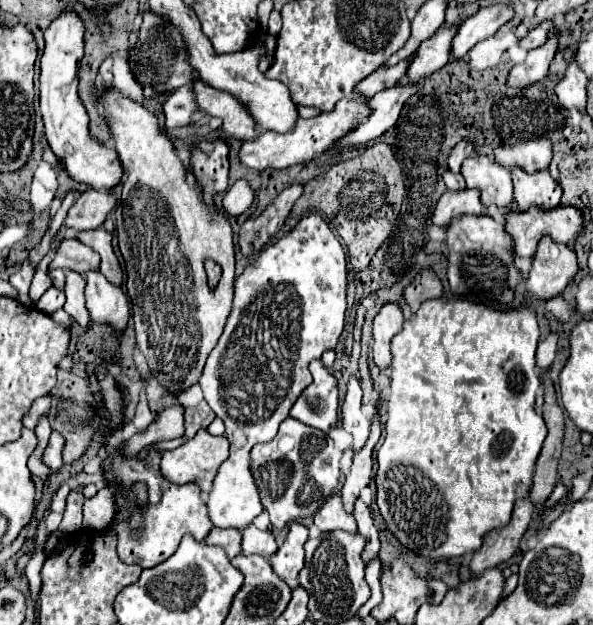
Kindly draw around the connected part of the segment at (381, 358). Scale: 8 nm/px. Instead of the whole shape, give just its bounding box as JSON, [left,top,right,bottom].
[372,303,404,369]

